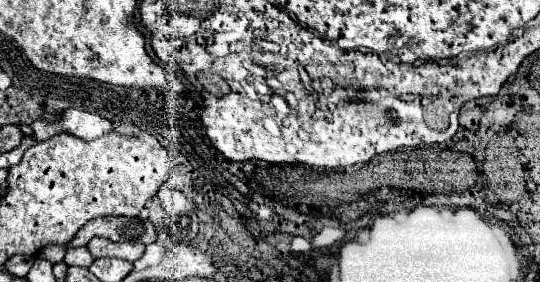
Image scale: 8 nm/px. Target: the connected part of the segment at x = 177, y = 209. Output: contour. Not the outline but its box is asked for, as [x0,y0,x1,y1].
[157,186,195,218]

